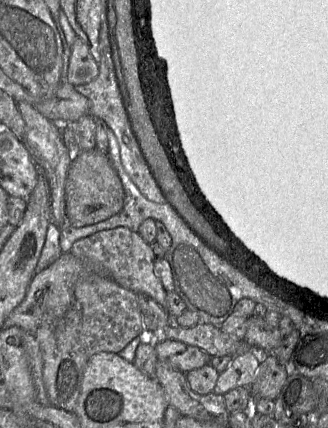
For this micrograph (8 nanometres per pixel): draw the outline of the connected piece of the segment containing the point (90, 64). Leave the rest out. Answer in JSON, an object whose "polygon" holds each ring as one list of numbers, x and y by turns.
{"polygon":[[76,37,72,45,66,81,73,86,93,81,99,73,99,65,93,58,87,44]]}

